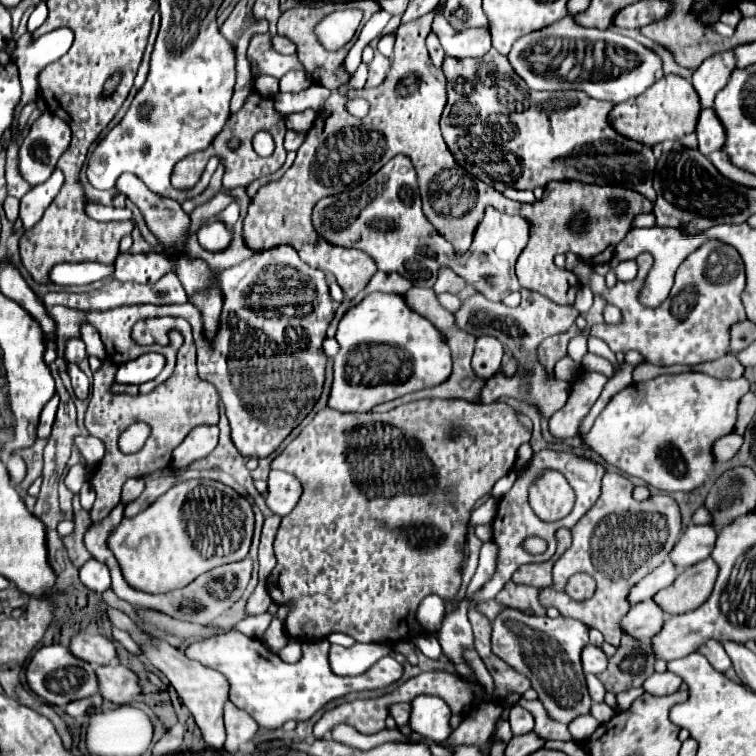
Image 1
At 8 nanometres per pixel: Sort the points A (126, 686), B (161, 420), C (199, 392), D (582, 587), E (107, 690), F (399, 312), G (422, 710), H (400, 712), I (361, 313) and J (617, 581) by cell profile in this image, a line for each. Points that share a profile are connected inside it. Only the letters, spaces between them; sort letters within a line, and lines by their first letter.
A E
B C
D
F I
G
H
J

